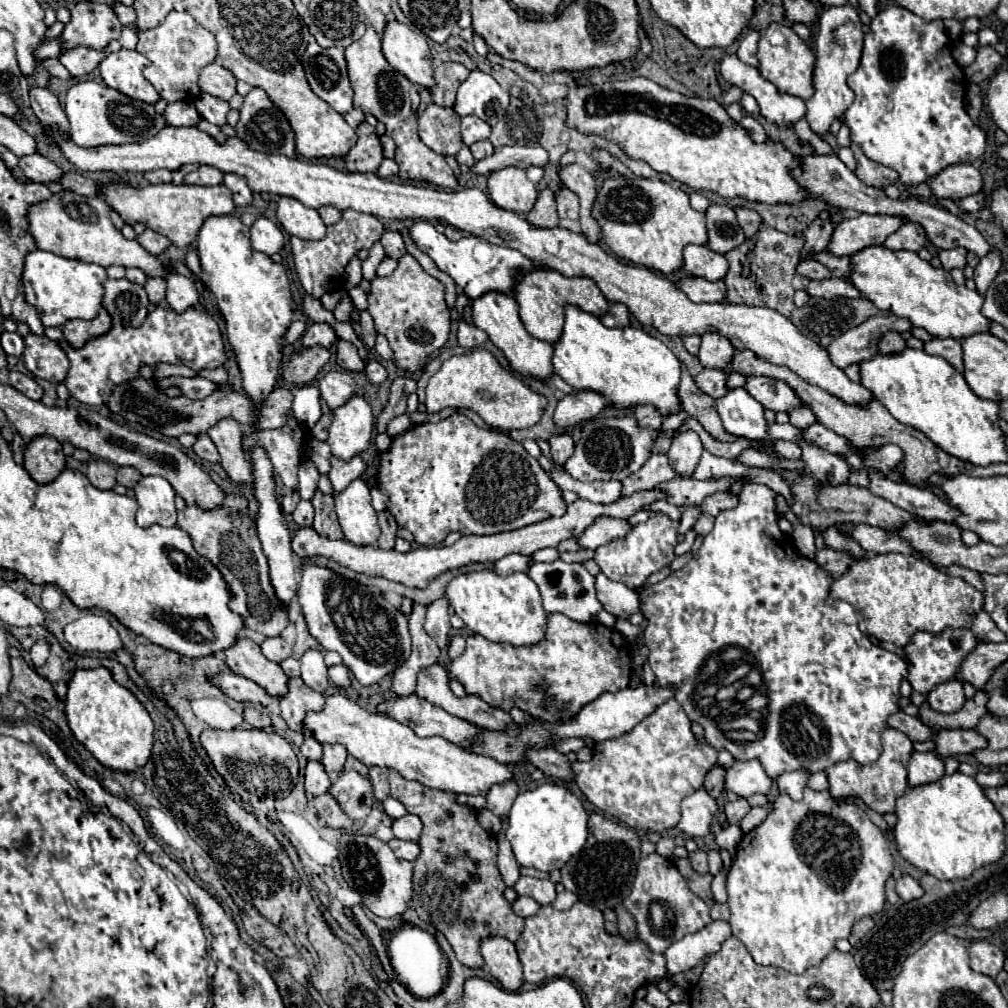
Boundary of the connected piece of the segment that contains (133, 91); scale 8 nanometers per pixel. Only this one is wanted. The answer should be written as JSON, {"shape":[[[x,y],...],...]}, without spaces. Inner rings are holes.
{"shape":[[[121,48],[119,52],[111,52],[101,64],[101,78],[109,88],[119,90],[121,94],[135,98],[139,102],[157,104],[161,96],[157,90],[143,78],[143,68],[149,66],[149,60],[137,50]]]}

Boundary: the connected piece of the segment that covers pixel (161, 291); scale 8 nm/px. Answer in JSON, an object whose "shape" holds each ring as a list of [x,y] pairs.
{"shape":[[[149,276],[145,282],[145,290],[149,294],[149,300],[153,304],[159,304],[165,298],[165,290],[167,290],[167,280],[163,276]]]}

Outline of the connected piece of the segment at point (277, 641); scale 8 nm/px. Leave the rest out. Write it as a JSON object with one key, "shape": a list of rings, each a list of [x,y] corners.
{"shape":[[[267,638],[263,644],[261,644],[261,650],[263,654],[271,660],[271,662],[283,662],[285,658],[291,656],[291,646],[283,640],[283,638]]]}

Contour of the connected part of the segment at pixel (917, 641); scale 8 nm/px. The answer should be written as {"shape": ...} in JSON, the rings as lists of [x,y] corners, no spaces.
{"shape":[[[947,628],[941,634],[929,634],[929,632],[915,632],[909,640],[909,644],[903,648],[903,660],[907,662],[907,680],[915,692],[927,694],[931,688],[935,688],[941,682],[947,682],[955,678],[963,658],[975,650],[983,640],[973,634],[969,628]]]}

